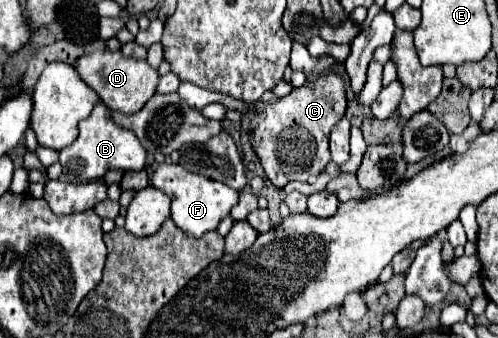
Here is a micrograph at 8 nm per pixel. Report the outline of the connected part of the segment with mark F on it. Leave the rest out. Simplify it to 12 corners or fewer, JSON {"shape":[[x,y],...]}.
{"shape":[[159,164],[151,182],[171,198],[171,218],[195,238],[237,202],[219,180]]}

